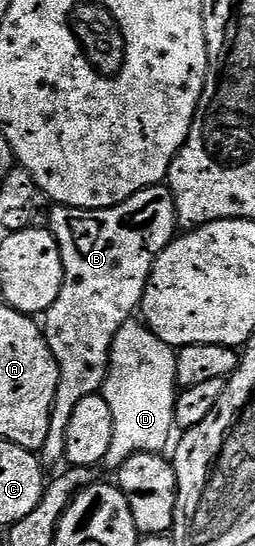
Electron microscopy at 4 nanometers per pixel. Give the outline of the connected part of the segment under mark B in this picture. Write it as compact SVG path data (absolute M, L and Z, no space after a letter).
M166 185L147 187L118 205L97 211L59 205L51 209L50 230L58 241L64 280L58 301L42 316L44 339L60 370L50 433L46 433L42 452L45 464L64 454L66 425L70 425L74 405L103 388L114 337L137 314L154 261L178 234L174 197Z

